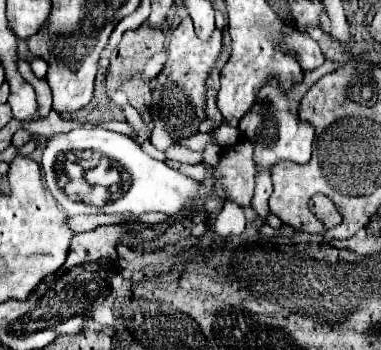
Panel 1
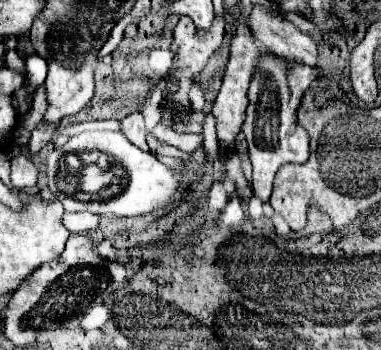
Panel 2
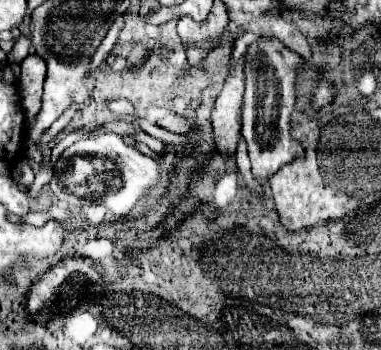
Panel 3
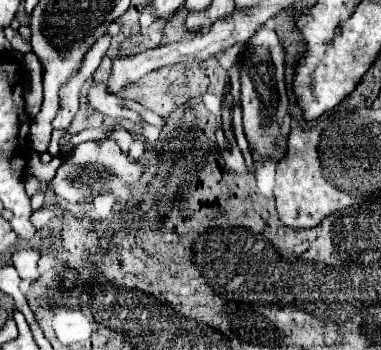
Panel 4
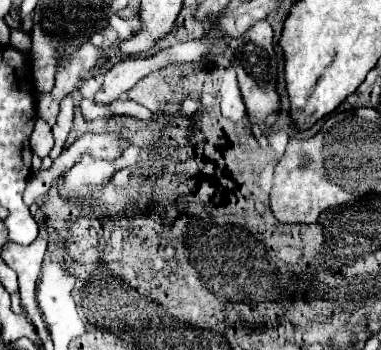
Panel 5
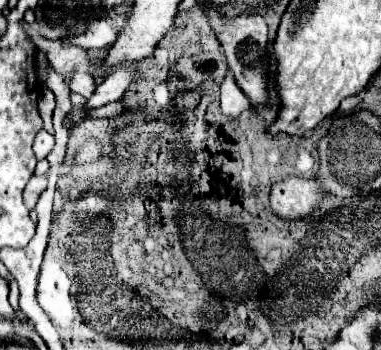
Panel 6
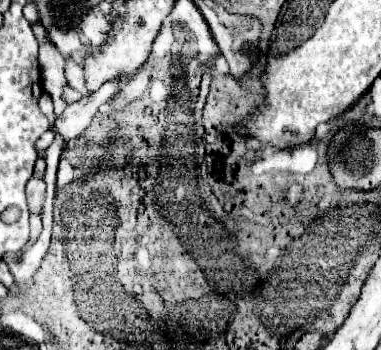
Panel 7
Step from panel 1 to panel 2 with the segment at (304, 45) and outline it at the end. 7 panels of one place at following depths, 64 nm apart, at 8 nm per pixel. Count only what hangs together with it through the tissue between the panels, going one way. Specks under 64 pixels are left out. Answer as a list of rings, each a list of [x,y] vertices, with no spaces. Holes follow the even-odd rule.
[[[256,8],[250,12],[248,22],[258,42],[272,54],[308,66],[318,64],[316,42],[308,34],[300,32],[290,20],[286,20],[278,8],[272,8],[272,12]]]

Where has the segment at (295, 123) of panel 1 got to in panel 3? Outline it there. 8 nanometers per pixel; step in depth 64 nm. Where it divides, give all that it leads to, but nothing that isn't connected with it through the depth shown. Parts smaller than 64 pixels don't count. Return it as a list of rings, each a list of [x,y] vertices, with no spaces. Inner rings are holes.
[[[276,38],[256,40],[248,50],[242,136],[246,138],[248,154],[252,160],[252,176],[260,186],[270,176],[274,176],[280,166],[304,158],[304,146],[290,134],[290,116],[296,104],[296,80],[304,68],[304,60],[284,48]]]

